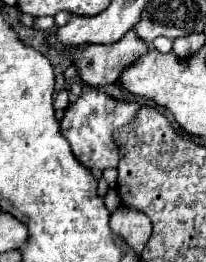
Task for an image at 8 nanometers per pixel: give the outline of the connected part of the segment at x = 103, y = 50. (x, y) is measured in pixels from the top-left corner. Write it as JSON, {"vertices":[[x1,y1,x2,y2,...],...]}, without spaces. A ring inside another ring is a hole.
{"vertices":[[134,30,126,32,122,40,114,44,90,44,84,50,74,46,66,48,66,54,70,62,74,62,78,76,84,84,90,86,106,86,114,84,116,78,122,74,124,68,130,66,138,56,144,56,148,52,148,44,144,40,138,40,134,36]]}

